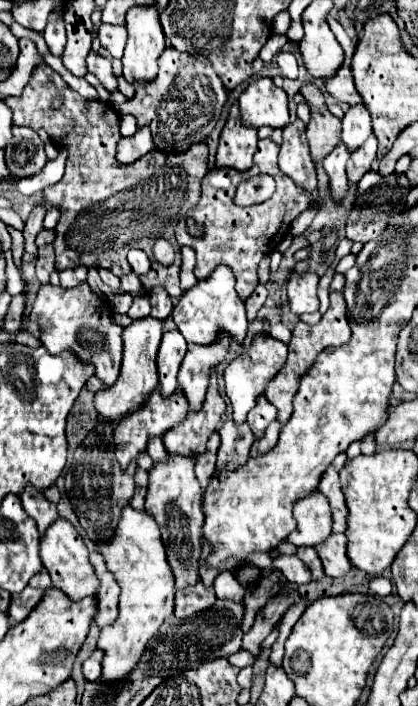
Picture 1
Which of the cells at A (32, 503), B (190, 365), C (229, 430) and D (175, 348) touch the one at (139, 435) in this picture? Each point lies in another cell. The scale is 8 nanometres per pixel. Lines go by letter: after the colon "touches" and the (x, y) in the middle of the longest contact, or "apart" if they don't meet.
A: apart
B: touches (184, 398)
C: apart
D: touches (164, 395)

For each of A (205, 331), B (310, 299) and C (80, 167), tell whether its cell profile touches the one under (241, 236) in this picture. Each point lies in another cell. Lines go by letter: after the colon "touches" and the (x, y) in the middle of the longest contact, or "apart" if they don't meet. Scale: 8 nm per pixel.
A: touches (232, 275)
B: apart
C: touches (188, 209)

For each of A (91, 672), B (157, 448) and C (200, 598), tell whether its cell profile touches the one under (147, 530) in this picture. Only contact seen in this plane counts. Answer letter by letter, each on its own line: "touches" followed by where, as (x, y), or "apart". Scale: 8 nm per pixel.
A: touches (102, 660)
B: apart
C: touches (174, 603)

